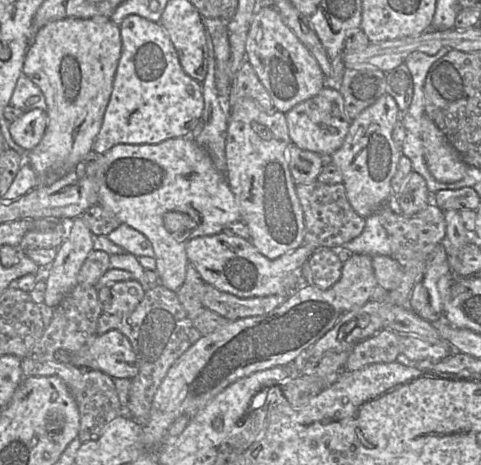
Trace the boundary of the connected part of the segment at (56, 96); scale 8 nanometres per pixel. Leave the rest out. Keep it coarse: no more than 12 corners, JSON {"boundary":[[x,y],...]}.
{"boundary":[[107,17],[56,20],[22,71],[47,104],[25,158],[51,182],[92,151],[121,51]]}

